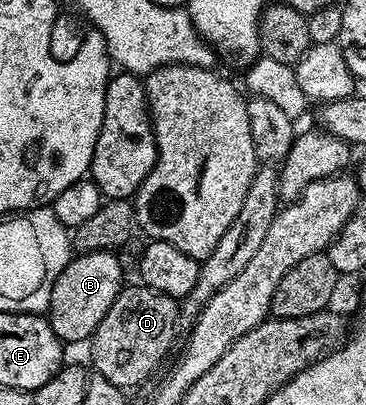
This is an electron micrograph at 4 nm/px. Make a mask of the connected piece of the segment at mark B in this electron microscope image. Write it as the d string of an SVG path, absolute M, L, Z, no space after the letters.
M109 249L78 253L71 256L70 262L60 271L52 287L48 320L52 331L59 341L82 341L93 337L100 319L108 315L108 307L117 299L124 288L122 265L118 262L119 254Z

